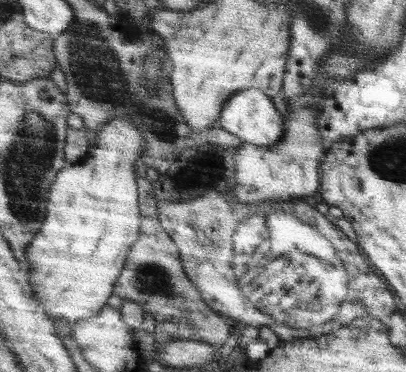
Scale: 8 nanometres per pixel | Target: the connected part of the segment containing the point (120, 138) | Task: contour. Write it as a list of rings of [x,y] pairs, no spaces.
[[[114,118],[110,122],[105,123],[97,132],[97,140],[95,145],[89,151],[89,155],[78,163],[72,163],[71,167],[62,170],[58,174],[57,181],[54,182],[54,189],[50,190],[50,201],[48,202],[48,214],[43,222],[41,231],[35,236],[33,242],[30,243],[27,249],[27,256],[31,265],[23,267],[27,276],[30,279],[31,286],[39,299],[39,304],[45,309],[47,316],[55,323],[66,322],[72,325],[74,322],[81,321],[81,319],[92,317],[106,305],[106,299],[112,295],[115,281],[122,271],[126,256],[131,250],[132,244],[139,238],[141,231],[141,207],[138,204],[138,185],[136,185],[136,161],[140,159],[140,151],[144,147],[144,136],[137,128],[137,125],[128,118]]]

